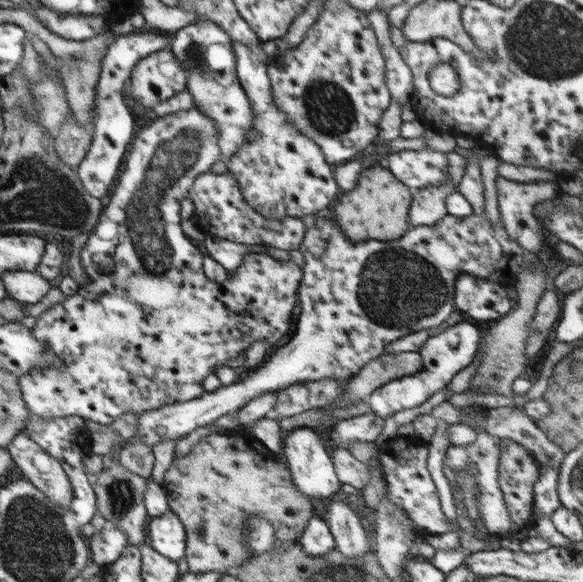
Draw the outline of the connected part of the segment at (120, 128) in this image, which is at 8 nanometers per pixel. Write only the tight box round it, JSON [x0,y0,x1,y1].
[76,32,171,198]

